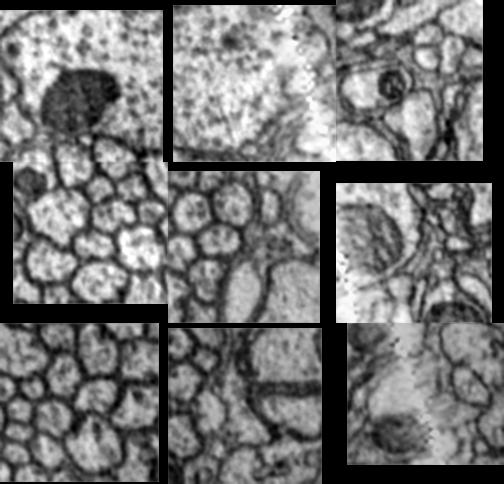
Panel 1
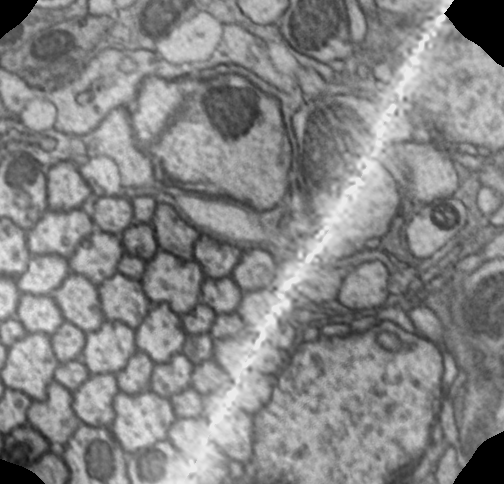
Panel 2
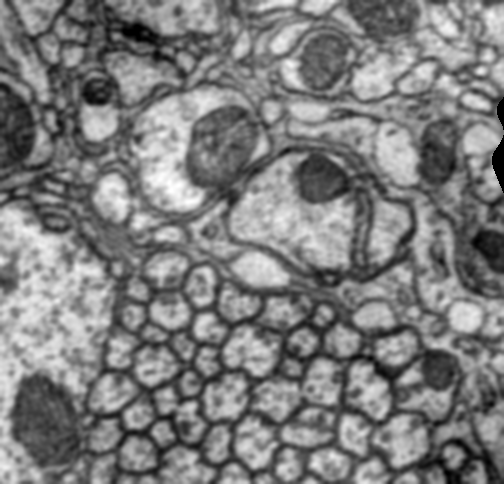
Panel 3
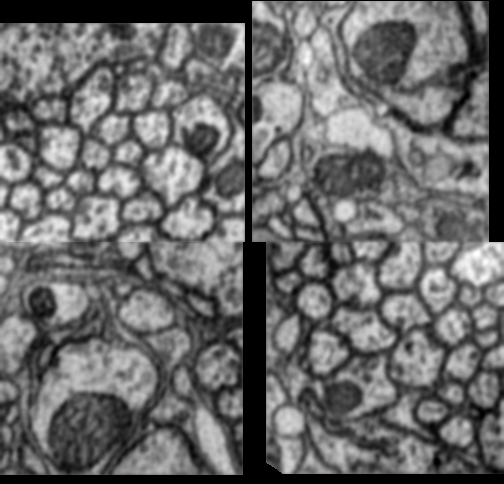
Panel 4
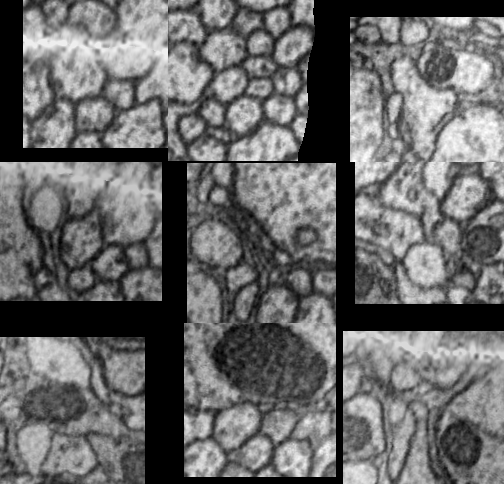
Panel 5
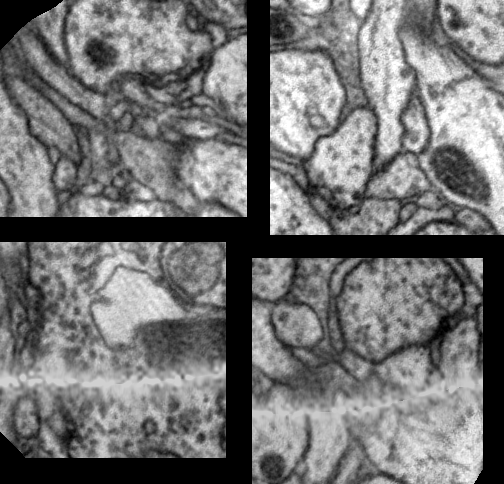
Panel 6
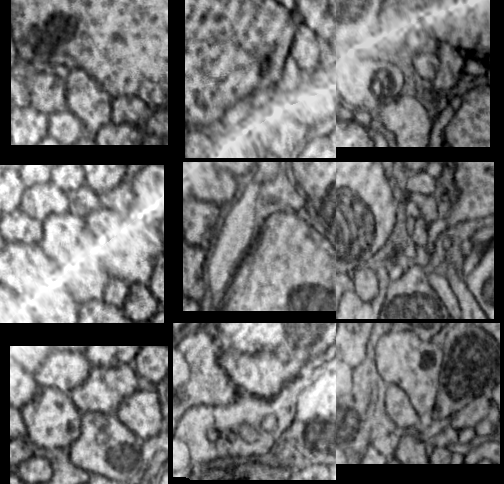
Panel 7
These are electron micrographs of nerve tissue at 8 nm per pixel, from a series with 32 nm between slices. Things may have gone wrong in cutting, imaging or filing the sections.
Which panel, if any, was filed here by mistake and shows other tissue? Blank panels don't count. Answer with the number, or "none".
6

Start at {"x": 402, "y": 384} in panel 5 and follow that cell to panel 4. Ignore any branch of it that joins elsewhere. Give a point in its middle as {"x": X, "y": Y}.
{"x": 305, "y": 23}

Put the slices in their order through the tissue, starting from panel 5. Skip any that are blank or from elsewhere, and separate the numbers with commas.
5, 3, 1, 2, 7, 4

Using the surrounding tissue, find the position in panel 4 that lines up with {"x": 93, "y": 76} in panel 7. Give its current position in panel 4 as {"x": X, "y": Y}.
{"x": 87, "y": 76}

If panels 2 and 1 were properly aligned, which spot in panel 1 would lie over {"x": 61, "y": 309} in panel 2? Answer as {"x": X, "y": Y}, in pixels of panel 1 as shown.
{"x": 82, "y": 360}

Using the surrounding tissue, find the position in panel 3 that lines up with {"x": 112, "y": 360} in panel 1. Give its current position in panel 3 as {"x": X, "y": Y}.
{"x": 320, "y": 413}

